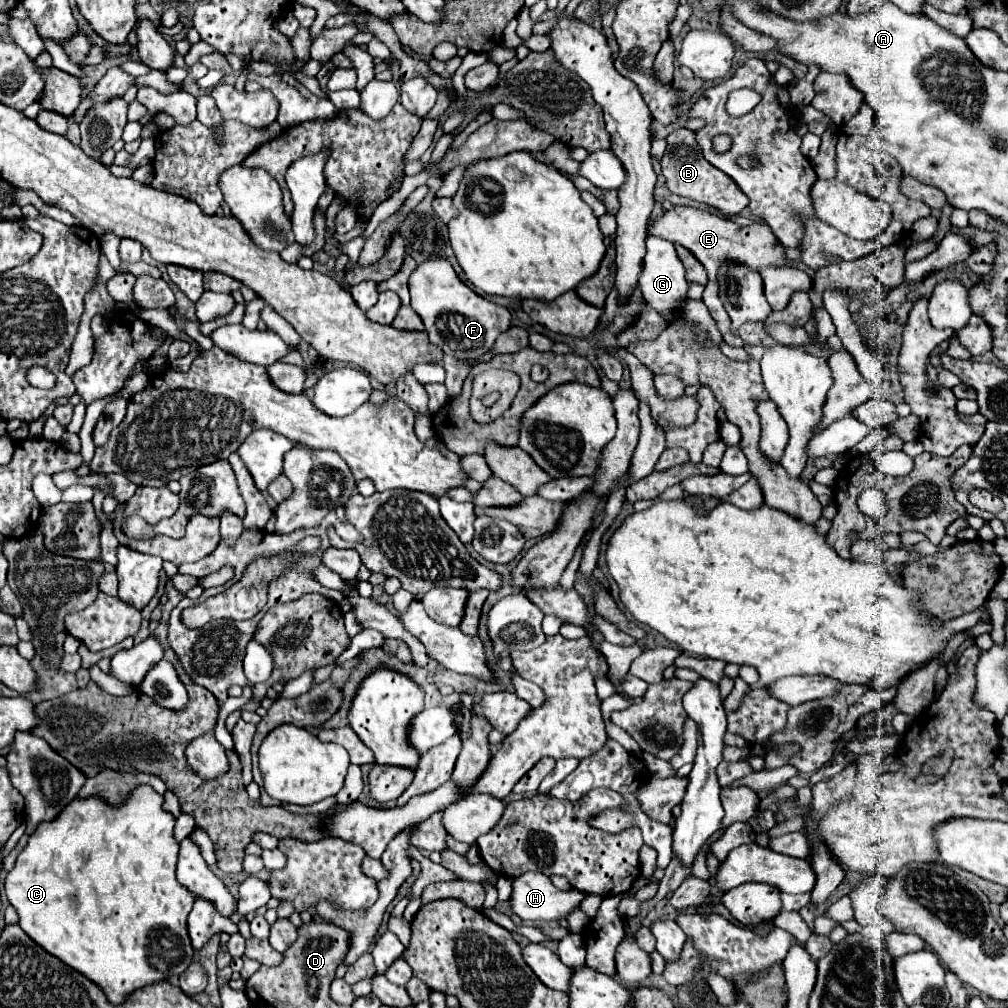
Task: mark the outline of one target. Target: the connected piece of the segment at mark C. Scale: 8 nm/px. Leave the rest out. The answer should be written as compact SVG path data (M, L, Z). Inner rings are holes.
M138 787L138 791L134 791L134 795L130 795L126 803L122 803L122 807L114 807L114 809L106 807L102 799L74 799L74 803L70 803L70 807L66 807L66 811L62 811L62 815L54 819L54 823L38 825L34 835L28 839L28 845L24 847L24 851L18 855L16 865L8 873L4 883L6 897L20 917L18 925L22 927L22 931L30 939L34 939L34 943L38 943L46 953L58 957L62 963L66 963L68 967L76 969L78 973L88 977L92 983L102 987L110 1003L124 1003L132 991L148 987L152 983L168 981L172 975L180 975L182 971L186 971L186 967L192 963L194 949L190 945L190 937L186 931L186 917L192 911L194 897L190 897L190 891L186 891L180 883L176 883L178 845L172 837L176 821L170 813L162 809L162 803L164 803L164 797L158 795L156 791L150 791L150 787Z

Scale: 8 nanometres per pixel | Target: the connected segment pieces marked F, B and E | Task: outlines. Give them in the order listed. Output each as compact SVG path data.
M430 259L420 263L410 275L408 287L412 309L424 321L430 341L438 345L446 355L456 359L482 357L494 345L496 337L510 327L510 313L504 307L476 295L458 279L452 265L444 259Z
M678 129L678 131L670 133L668 147L662 157L662 175L666 177L666 187L672 193L706 203L722 213L738 215L744 207L748 207L748 199L740 191L740 187L726 173L718 171L702 157L702 151L694 139L694 131L690 131L690 129Z
M674 207L672 211L662 213L660 221L654 221L650 225L650 235L668 239L674 245L682 245L686 247L708 271L708 285L704 289L704 303L710 311L710 315L714 317L724 341L732 347L742 347L742 339L738 335L738 331L732 331L730 327L730 317L724 311L724 305L718 297L718 267L722 263L738 263L738 265L746 265L752 271L762 271L766 267L790 267L794 265L792 259L786 257L784 247L778 243L778 239L774 239L774 233L770 231L770 227L766 227L766 223L762 221L754 221L746 227L740 227L724 217L700 211L700 209L692 209L692 207Z

